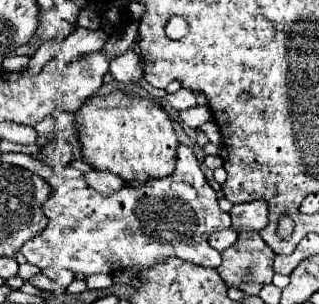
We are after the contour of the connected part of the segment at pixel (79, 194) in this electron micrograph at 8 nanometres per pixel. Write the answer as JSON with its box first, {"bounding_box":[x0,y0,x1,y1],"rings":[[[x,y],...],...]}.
{"bounding_box":[20,146,230,276],"rings":[[[178,146],[174,174],[170,176],[128,182],[112,194],[98,194],[94,188],[76,188],[60,196],[50,194],[42,210],[48,217],[46,228],[28,240],[20,252],[40,270],[66,268],[84,276],[116,274],[130,266],[144,270],[168,256],[216,268],[222,258],[208,244],[208,236],[230,226],[230,214],[218,208],[216,192],[206,182],[188,146]]]}

